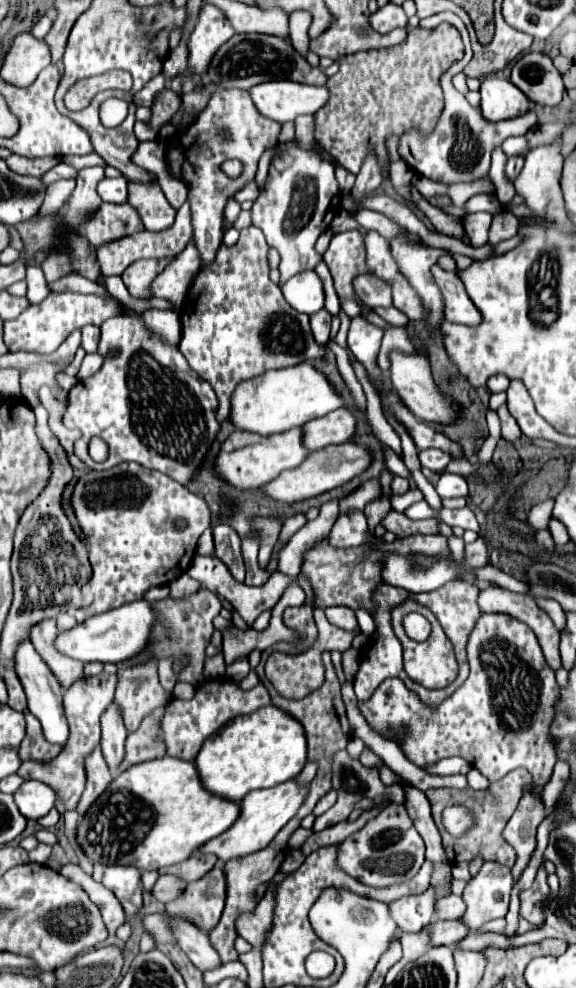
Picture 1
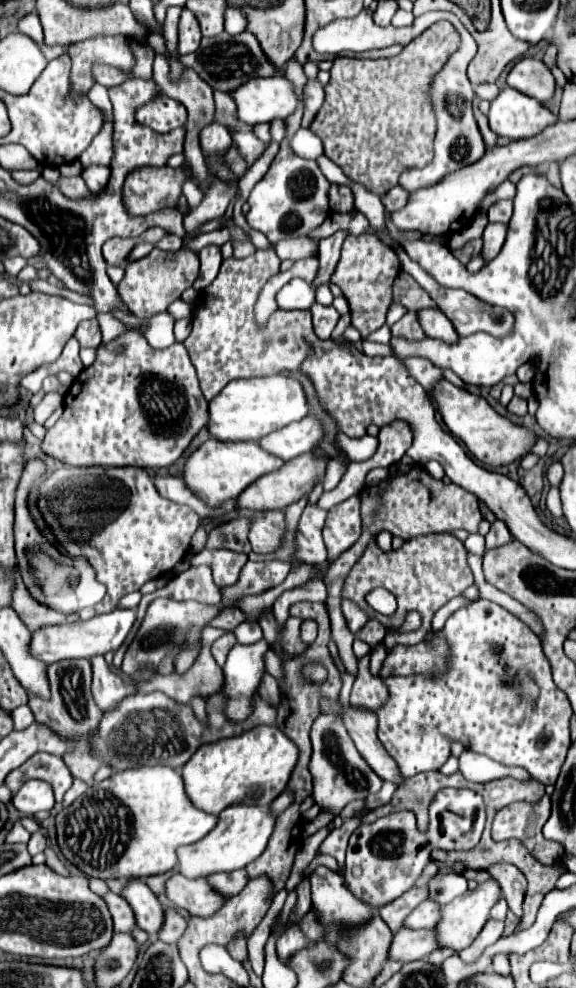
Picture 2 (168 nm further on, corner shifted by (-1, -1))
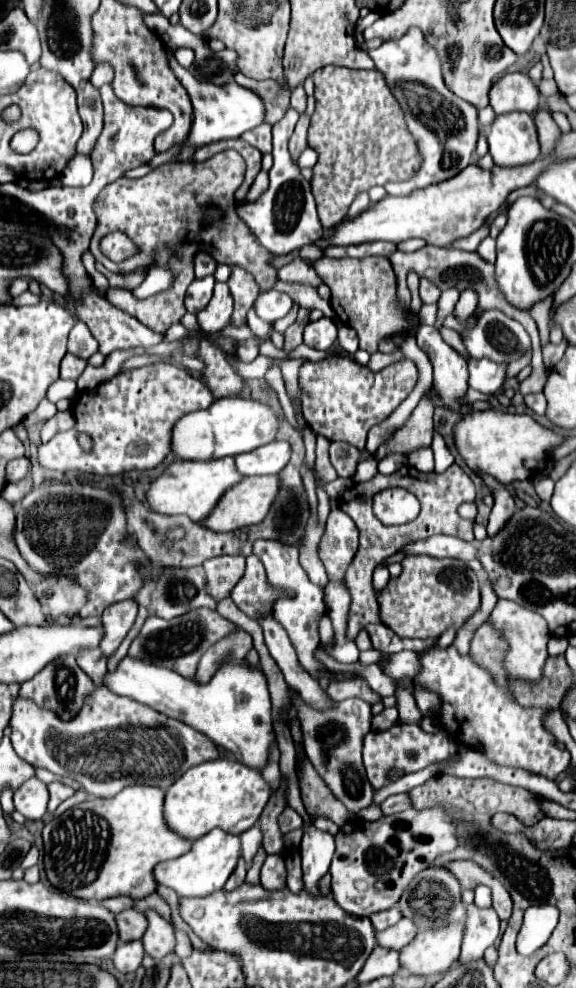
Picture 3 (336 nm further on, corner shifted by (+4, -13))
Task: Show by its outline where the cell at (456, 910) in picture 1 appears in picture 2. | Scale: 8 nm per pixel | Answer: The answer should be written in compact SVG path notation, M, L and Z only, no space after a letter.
M422 901L408 917L404 927L408 929L432 929L440 919L440 905L434 901Z

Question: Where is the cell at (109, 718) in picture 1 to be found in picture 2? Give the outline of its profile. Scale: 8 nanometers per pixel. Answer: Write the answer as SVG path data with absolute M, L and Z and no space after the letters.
M96 655L94 659L90 659L90 663L92 663L92 671L94 671L92 695L94 695L96 705L102 711L106 711L106 709L114 707L120 699L124 699L130 693L130 689L122 681L122 677L118 677L112 671L112 665L108 665L102 655Z

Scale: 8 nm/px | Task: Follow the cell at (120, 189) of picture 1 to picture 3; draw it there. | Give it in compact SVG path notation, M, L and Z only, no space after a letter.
M75 155L73 163L65 167L65 175L61 175L61 183L65 187L87 187L91 179L93 179L91 159L85 159L83 155Z

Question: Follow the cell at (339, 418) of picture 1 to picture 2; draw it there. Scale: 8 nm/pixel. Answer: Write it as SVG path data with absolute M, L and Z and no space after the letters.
M306 417L306 419L300 419L298 423L290 423L280 431L274 431L262 437L258 445L264 451L270 451L270 455L276 455L282 461L288 461L302 453L312 451L312 447L320 445L320 439L322 439L320 423L314 417Z

